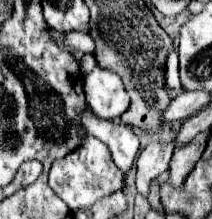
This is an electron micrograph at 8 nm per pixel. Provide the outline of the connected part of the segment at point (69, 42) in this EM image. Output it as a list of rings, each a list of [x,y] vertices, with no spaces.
[[[70,32],[64,38],[64,46],[72,50],[80,50],[84,54],[94,54],[94,40],[82,32]]]

